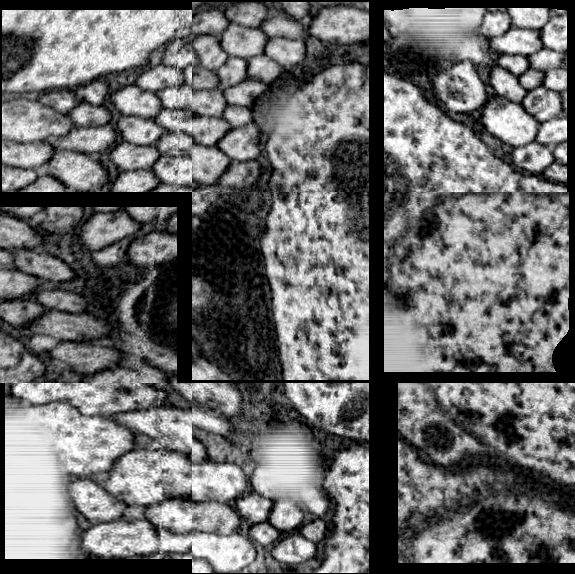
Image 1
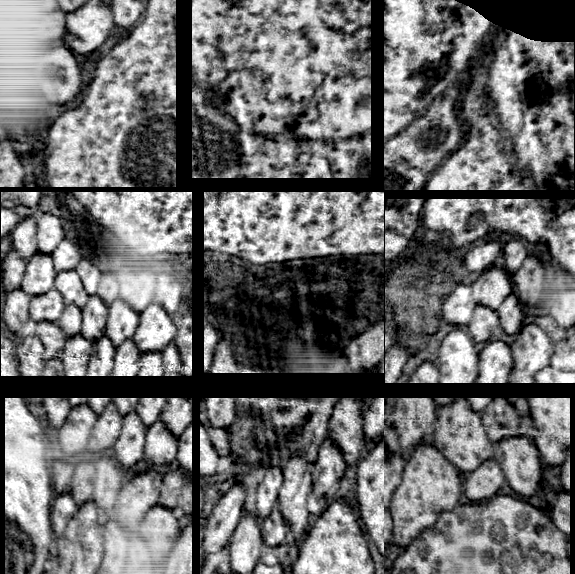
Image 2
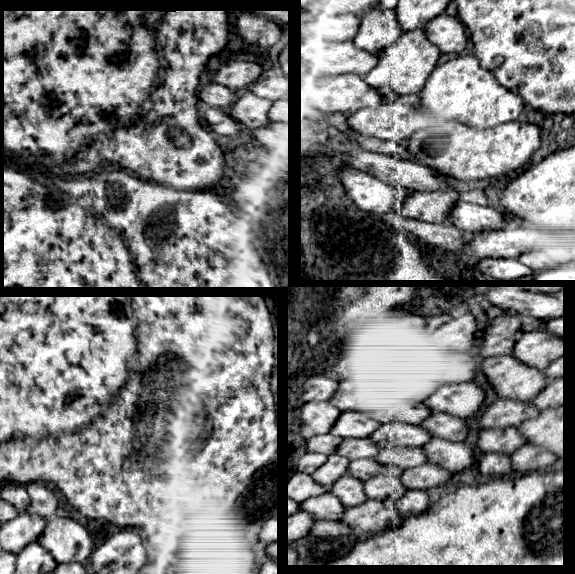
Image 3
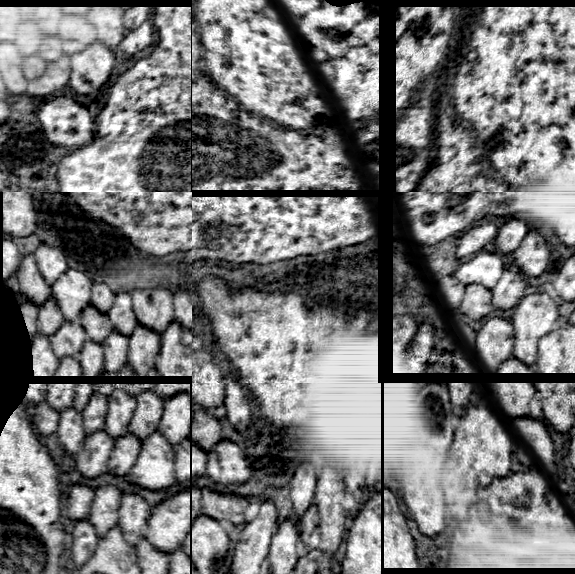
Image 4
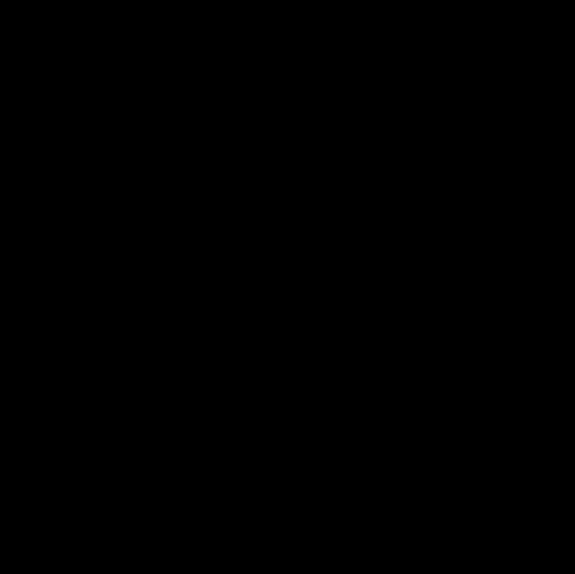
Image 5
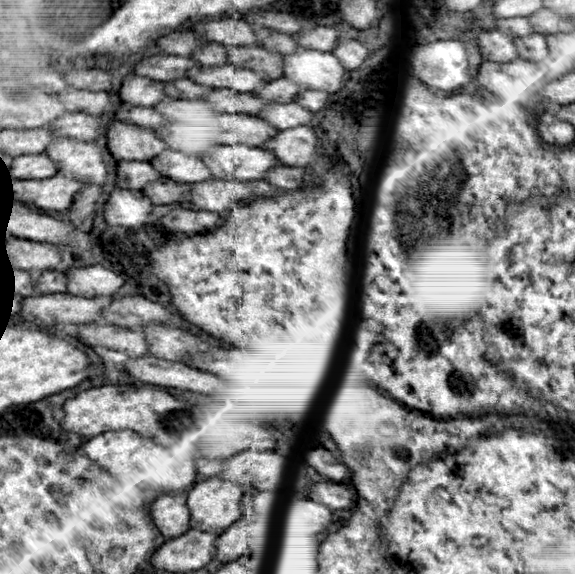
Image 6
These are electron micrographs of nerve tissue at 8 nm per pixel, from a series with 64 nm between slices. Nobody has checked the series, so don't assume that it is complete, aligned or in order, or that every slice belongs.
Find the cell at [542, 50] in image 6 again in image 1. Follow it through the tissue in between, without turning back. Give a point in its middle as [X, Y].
[531, 79]

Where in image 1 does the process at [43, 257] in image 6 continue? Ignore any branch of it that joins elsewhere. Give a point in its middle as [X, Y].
[12, 285]

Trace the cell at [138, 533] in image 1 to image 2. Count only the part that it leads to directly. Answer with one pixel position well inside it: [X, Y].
[519, 459]

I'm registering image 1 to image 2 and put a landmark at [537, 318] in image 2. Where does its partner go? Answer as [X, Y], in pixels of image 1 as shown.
[257, 561]

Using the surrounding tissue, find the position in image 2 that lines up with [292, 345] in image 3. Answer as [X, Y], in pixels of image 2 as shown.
[229, 277]

